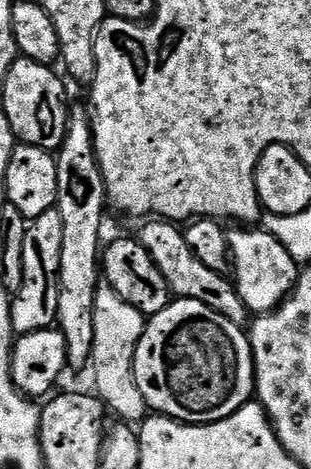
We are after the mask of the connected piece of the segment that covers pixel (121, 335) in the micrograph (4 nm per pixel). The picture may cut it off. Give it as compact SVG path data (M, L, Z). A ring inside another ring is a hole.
M105 282L100 283L97 306L94 307L94 354L91 363L97 386L95 390L114 415L117 413L122 421L133 424L145 420L149 412L134 375L136 346L144 333L146 321L146 317L129 306L112 287Z

